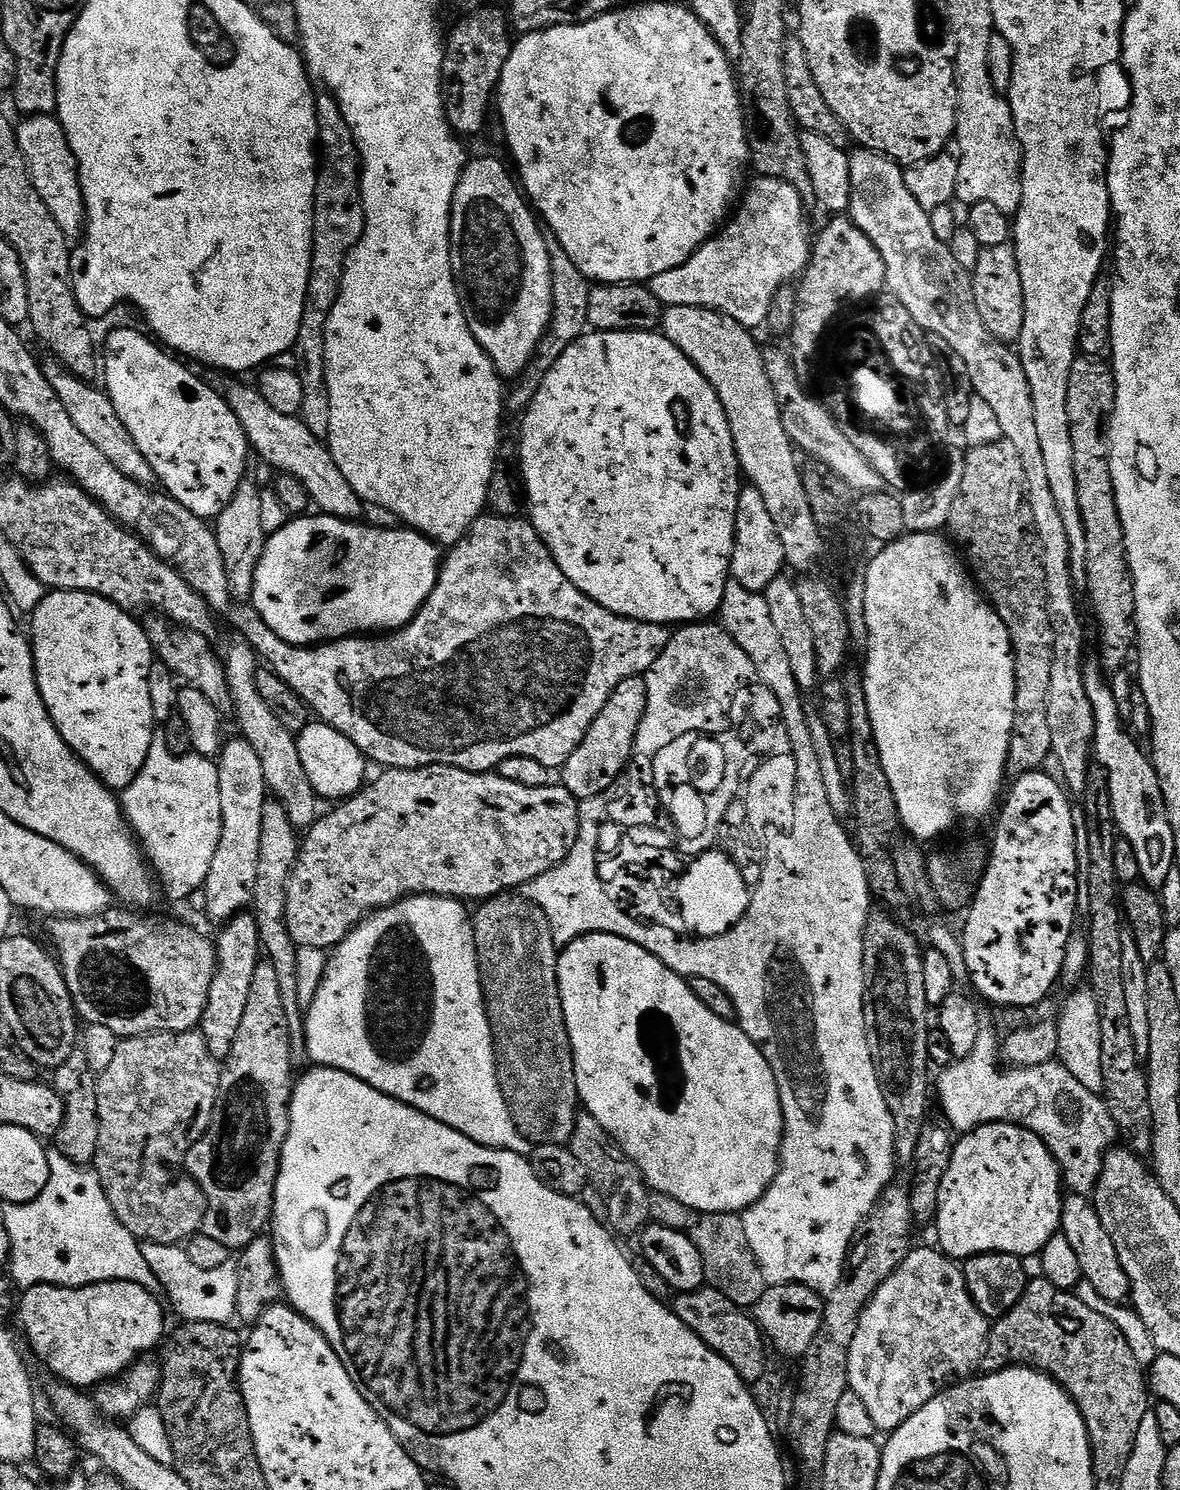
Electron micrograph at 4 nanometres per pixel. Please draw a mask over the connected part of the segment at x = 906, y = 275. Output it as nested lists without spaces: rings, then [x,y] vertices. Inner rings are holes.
[[[859,146],[851,149],[850,162],[850,206],[847,215],[874,242],[878,254],[882,254],[882,262],[886,262],[887,291],[893,292],[895,303],[901,304],[909,311],[910,317],[927,334],[938,334],[966,362],[968,378],[972,382],[975,395],[986,400],[987,405],[994,410],[995,417],[1001,427],[1003,439],[1009,440],[1018,449],[1018,458],[1022,458],[1024,471],[1024,486],[1028,493],[1028,505],[1032,511],[1032,527],[1036,529],[1038,555],[1040,564],[1046,574],[1046,602],[1048,617],[1052,627],[1052,669],[1050,670],[1050,698],[1048,699],[1048,721],[1050,722],[1050,742],[1052,755],[1058,758],[1062,766],[1062,781],[1065,789],[1073,797],[1083,797],[1086,790],[1086,774],[1088,767],[1094,762],[1094,741],[1096,727],[1094,726],[1094,710],[1084,685],[1084,668],[1080,658],[1084,654],[1084,624],[1080,621],[1080,608],[1076,605],[1076,588],[1072,574],[1072,551],[1070,538],[1066,538],[1066,525],[1062,523],[1062,514],[1058,514],[1058,506],[1054,506],[1054,494],[1050,491],[1050,481],[1046,479],[1046,465],[1042,458],[1042,446],[1038,442],[1038,429],[1034,422],[1034,402],[1030,398],[1030,382],[1026,378],[1026,370],[1022,370],[1019,355],[1009,345],[994,339],[990,330],[982,323],[978,314],[978,306],[974,302],[974,290],[969,269],[958,266],[951,247],[940,241],[934,234],[934,226],[930,226],[930,214],[910,194],[906,187],[904,168],[869,148]]]

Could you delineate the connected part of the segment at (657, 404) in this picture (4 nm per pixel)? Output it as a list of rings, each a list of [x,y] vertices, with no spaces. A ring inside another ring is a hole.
[[[595,330],[589,331],[580,339],[575,340],[566,350],[566,354],[562,354],[562,358],[558,358],[558,362],[554,362],[554,366],[546,374],[542,386],[538,386],[538,394],[534,394],[534,402],[530,402],[530,406],[523,412],[522,420],[524,420],[524,425],[520,428],[518,467],[522,477],[522,488],[526,493],[526,508],[527,511],[528,508],[532,511],[530,513],[532,525],[536,528],[536,532],[542,538],[544,545],[550,550],[554,562],[558,562],[562,574],[566,574],[566,578],[570,578],[570,582],[574,582],[574,586],[578,586],[578,590],[582,590],[582,594],[586,594],[591,600],[598,602],[598,606],[631,620],[641,620],[647,624],[687,626],[693,622],[704,622],[715,617],[719,613],[722,594],[726,590],[732,571],[732,551],[735,548],[735,515],[742,489],[742,473],[734,450],[734,438],[730,434],[730,422],[726,418],[726,410],[722,410],[722,402],[718,398],[714,386],[710,386],[710,382],[706,382],[706,378],[694,366],[694,362],[690,362],[690,358],[686,358],[686,354],[682,354],[682,350],[678,350],[678,346],[674,346],[674,342],[670,342],[668,337],[659,331],[601,333]]]

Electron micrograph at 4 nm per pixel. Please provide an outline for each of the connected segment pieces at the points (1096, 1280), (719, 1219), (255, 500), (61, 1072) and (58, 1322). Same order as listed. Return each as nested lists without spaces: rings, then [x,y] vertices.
[[[1075,1194],[1064,1196],[1064,1209],[1060,1215],[1060,1232],[1074,1249],[1078,1266],[1082,1266],[1083,1283],[1094,1286],[1094,1290],[1098,1290],[1098,1294],[1106,1298],[1106,1302],[1127,1305],[1132,1294],[1132,1283],[1126,1270],[1122,1270],[1118,1250],[1110,1234],[1106,1234],[1106,1226],[1102,1226],[1096,1213],[1095,1203],[1089,1197]]]
[[[697,1212],[690,1218],[686,1231],[690,1242],[698,1246],[698,1254],[702,1254],[707,1287],[718,1290],[718,1294],[726,1294],[739,1308],[755,1309],[766,1281],[754,1258],[754,1250],[750,1250],[750,1242],[746,1242],[743,1219],[735,1212]]]
[[[245,480],[214,522],[216,541],[226,564],[226,578],[230,582],[233,597],[240,602],[247,601],[252,595],[254,574],[268,537],[264,532],[264,502],[261,494],[263,493],[256,484]]]
[[[75,1051],[66,1058],[54,1070],[54,1087],[56,1093],[64,1099],[64,1121],[54,1137],[55,1147],[70,1162],[75,1164],[91,1165],[96,1159],[98,1150],[98,1130],[100,1119],[98,1118],[98,1090],[96,1081],[98,1074],[90,1070],[90,1062],[86,1062],[86,1054],[82,1051]]]
[[[107,1280],[101,1284],[87,1284],[85,1288],[61,1288],[58,1284],[39,1284],[33,1288],[23,1289],[22,1295],[18,1300],[18,1312],[20,1308],[20,1324],[24,1327],[24,1332],[28,1335],[28,1340],[32,1343],[32,1348],[36,1351],[36,1356],[53,1372],[57,1381],[63,1382],[69,1386],[75,1386],[81,1390],[91,1389],[93,1386],[99,1386],[113,1378],[119,1377],[120,1373],[128,1371],[133,1364],[141,1358],[152,1354],[152,1351],[160,1344],[160,1339],[164,1336],[164,1308],[165,1305],[159,1304],[157,1293],[151,1292],[148,1288],[138,1286],[134,1282],[125,1280]]]

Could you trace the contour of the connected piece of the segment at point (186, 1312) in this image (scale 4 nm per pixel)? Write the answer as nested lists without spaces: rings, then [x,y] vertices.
[[[141,1243],[142,1258],[146,1258],[146,1266],[158,1278],[163,1295],[168,1295],[167,1303],[176,1307],[176,1312],[185,1321],[197,1320],[211,1324],[228,1324],[236,1315],[236,1299],[238,1298],[238,1274],[235,1263],[229,1262],[226,1266],[218,1266],[218,1270],[202,1270],[190,1262],[187,1251],[179,1244],[150,1244]]]

